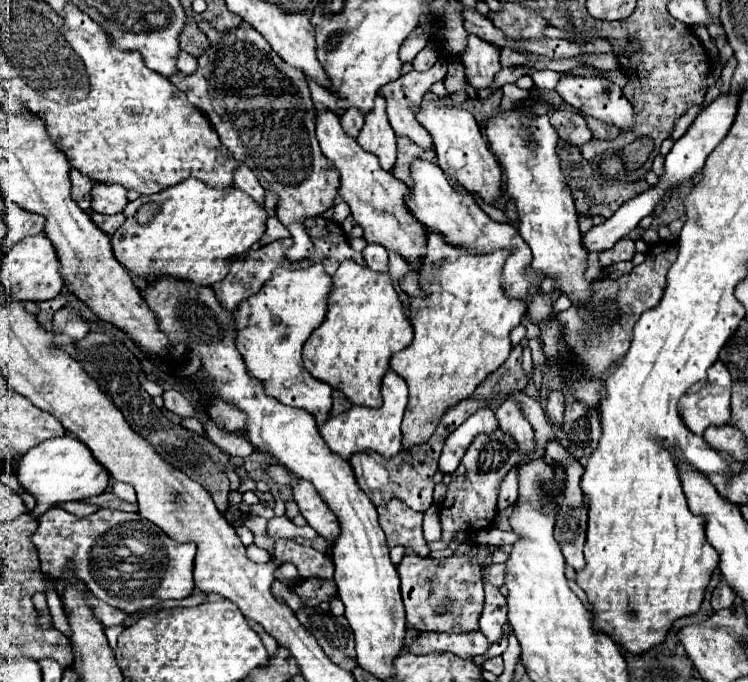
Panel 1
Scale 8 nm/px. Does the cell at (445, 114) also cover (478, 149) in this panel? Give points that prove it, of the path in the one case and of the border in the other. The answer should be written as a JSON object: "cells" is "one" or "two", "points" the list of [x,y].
{"cells":"one","points":[[462,134]]}

